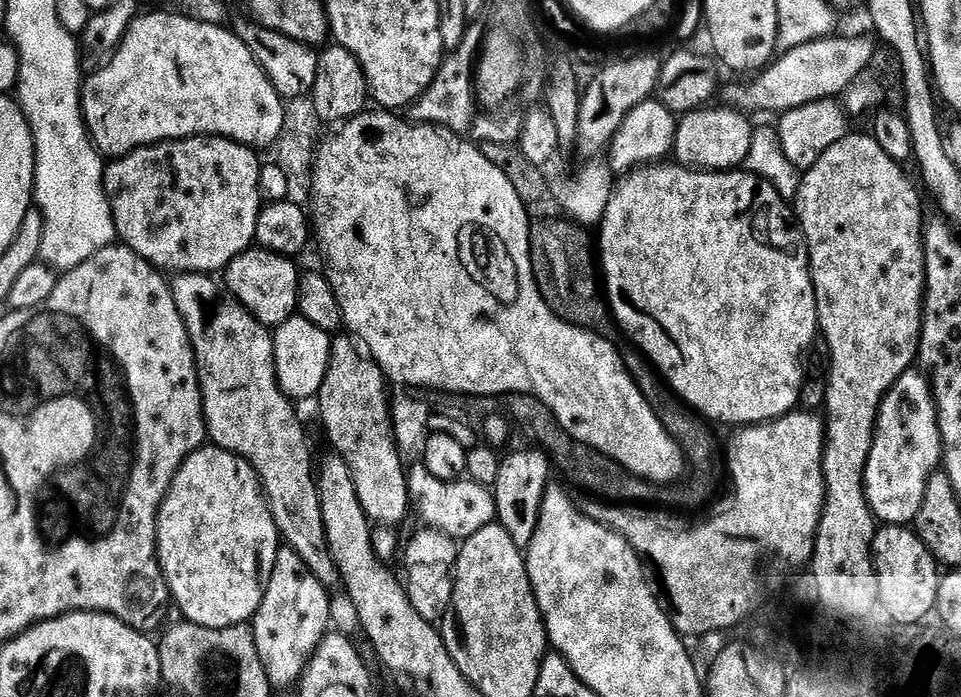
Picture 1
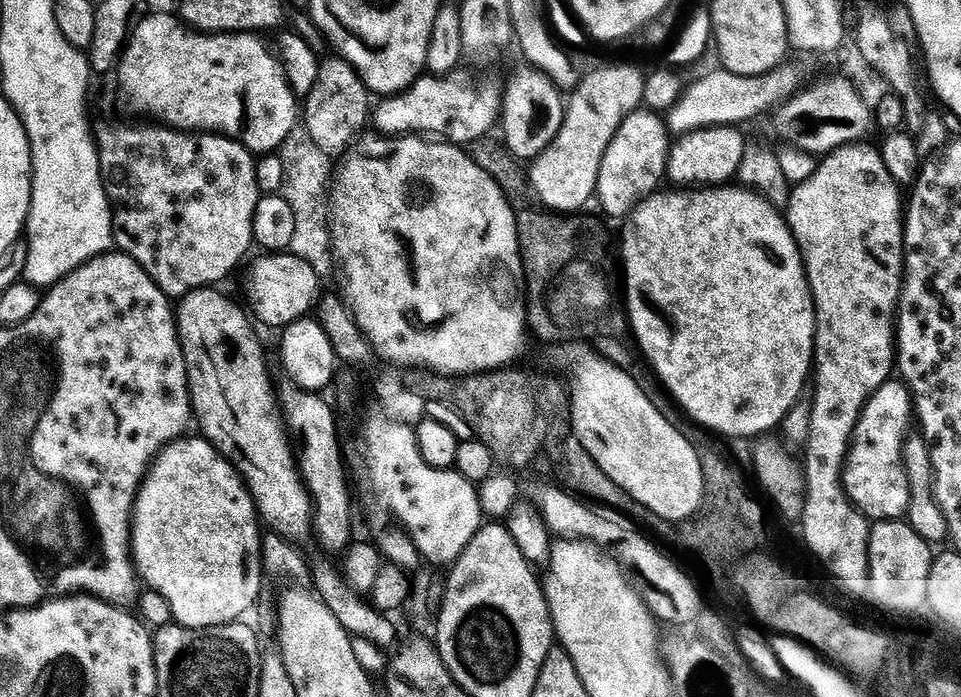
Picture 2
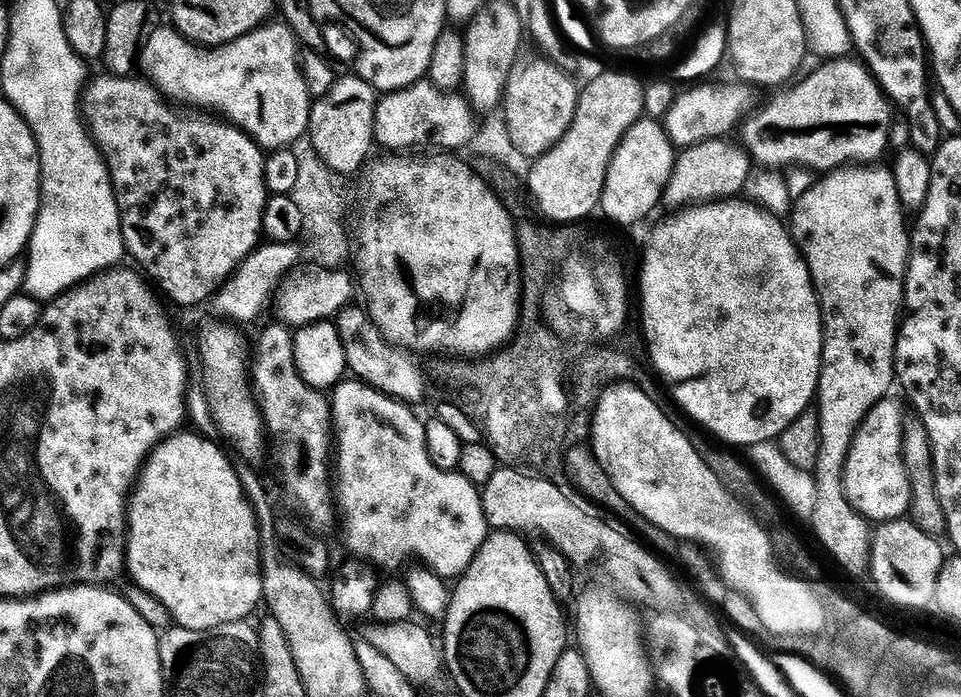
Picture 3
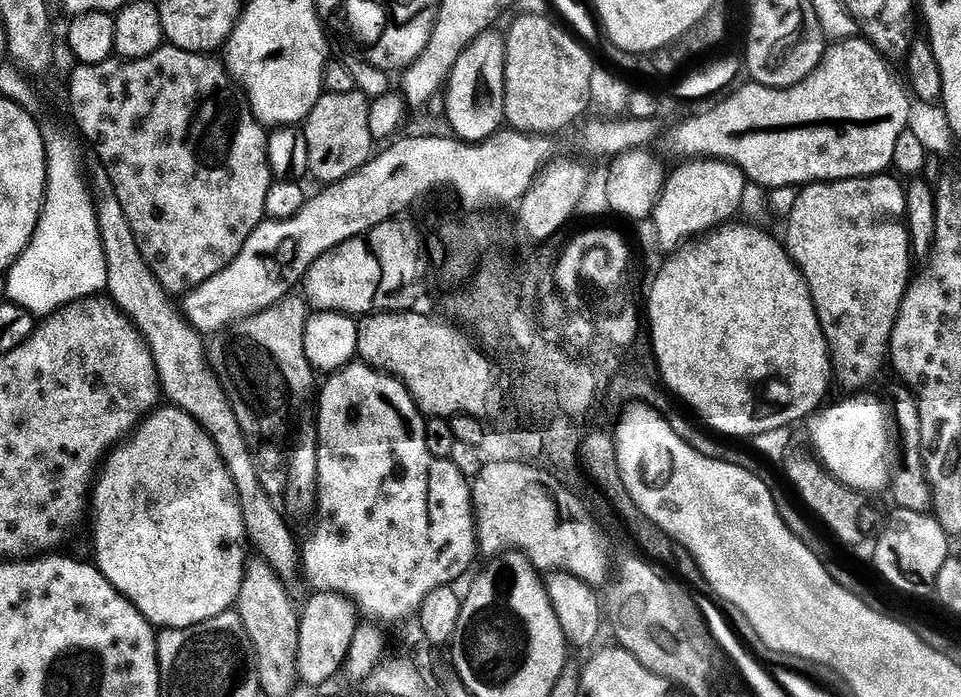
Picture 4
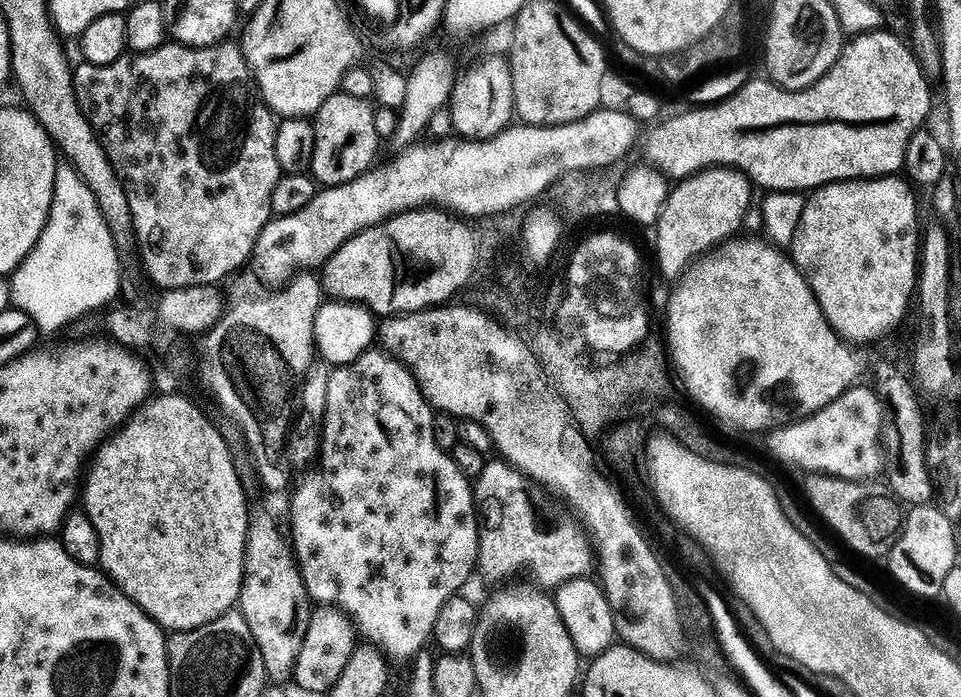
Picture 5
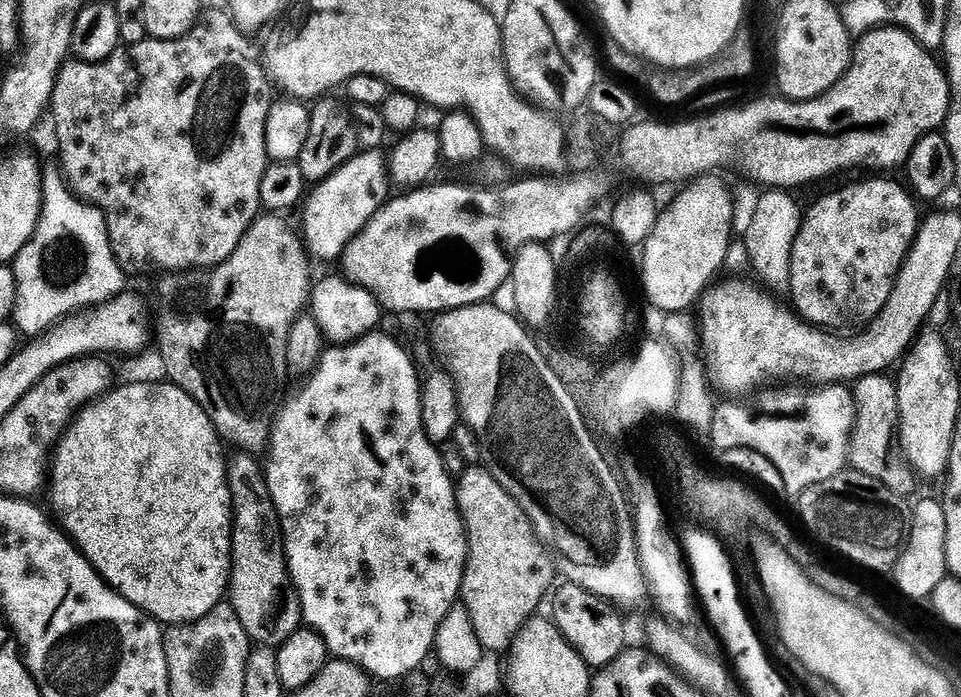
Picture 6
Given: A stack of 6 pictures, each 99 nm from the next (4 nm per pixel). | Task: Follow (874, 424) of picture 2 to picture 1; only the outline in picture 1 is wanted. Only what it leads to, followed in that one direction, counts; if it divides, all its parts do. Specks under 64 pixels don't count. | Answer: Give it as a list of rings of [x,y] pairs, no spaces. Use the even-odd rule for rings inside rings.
[[[920,370],[903,372],[888,395],[880,401],[871,452],[868,454],[867,466],[864,467],[864,496],[877,521],[885,525],[903,525],[912,515],[915,517],[921,513],[928,479],[941,465],[942,459],[943,448],[940,427],[936,421],[936,401],[932,399],[929,377]]]

